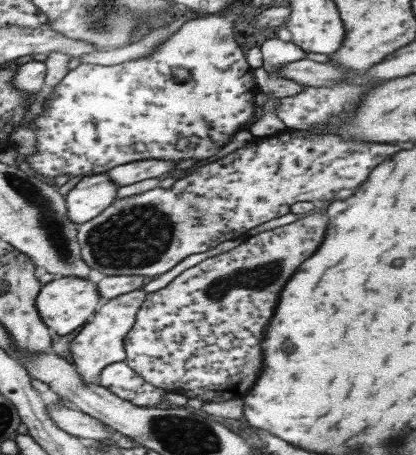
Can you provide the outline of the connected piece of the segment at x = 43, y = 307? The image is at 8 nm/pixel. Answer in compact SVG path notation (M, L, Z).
M58 276L50 280L48 284L44 284L36 296L36 310L38 310L40 320L60 336L66 336L78 326L84 326L98 312L100 306L102 306L102 300L98 296L96 284L92 284L90 280L82 280L82 278L60 278Z

